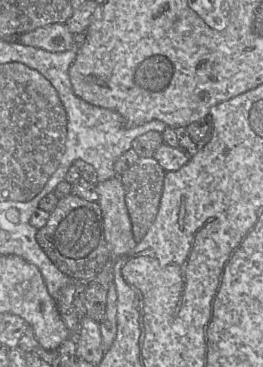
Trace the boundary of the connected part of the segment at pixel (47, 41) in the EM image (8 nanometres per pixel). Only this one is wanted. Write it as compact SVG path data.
M54 23L21 34L19 44L50 52L64 52L74 47L73 35L65 23Z

